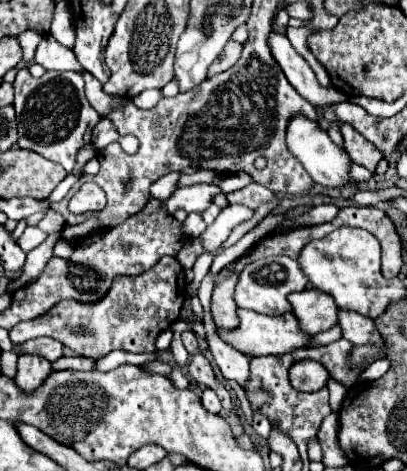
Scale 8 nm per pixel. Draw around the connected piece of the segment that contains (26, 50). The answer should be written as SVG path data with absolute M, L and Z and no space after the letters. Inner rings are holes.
M23 31L19 37L19 45L23 49L23 63L31 63L33 55L35 55L35 49L37 49L37 43L43 39L43 35L39 31Z

